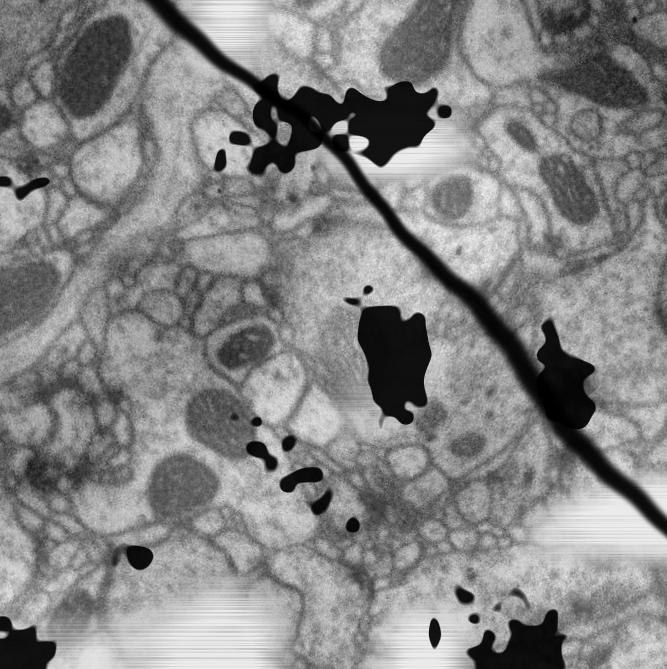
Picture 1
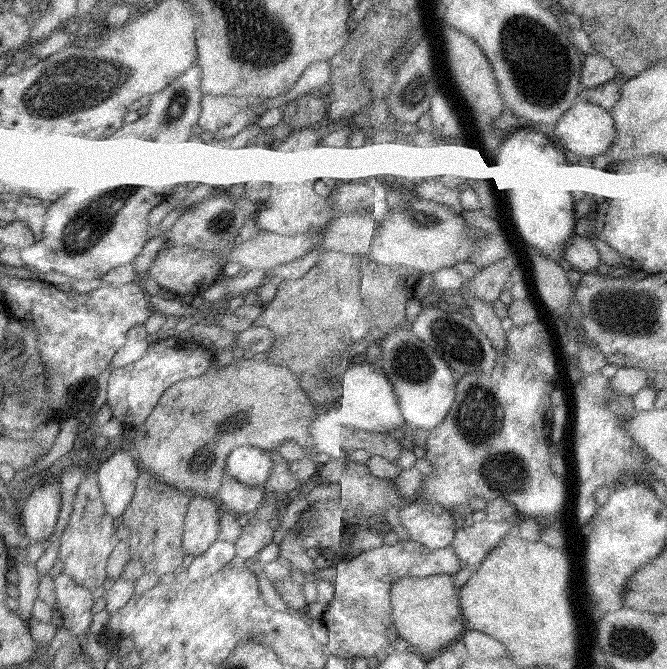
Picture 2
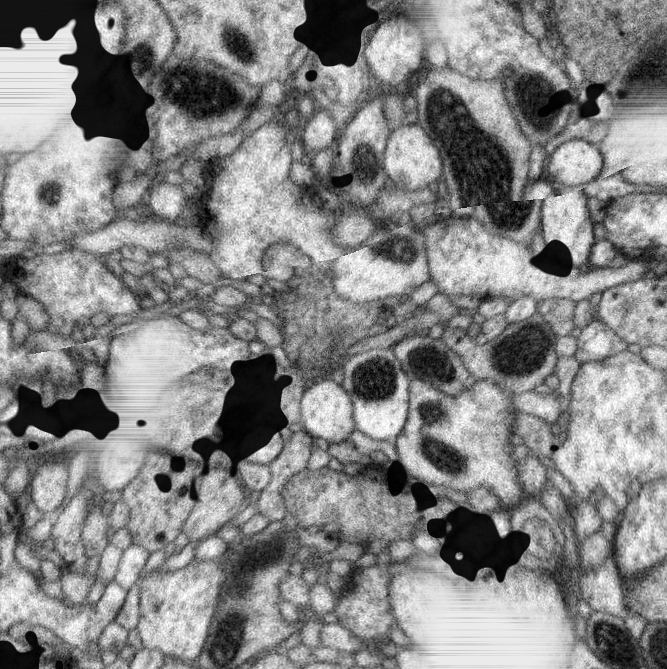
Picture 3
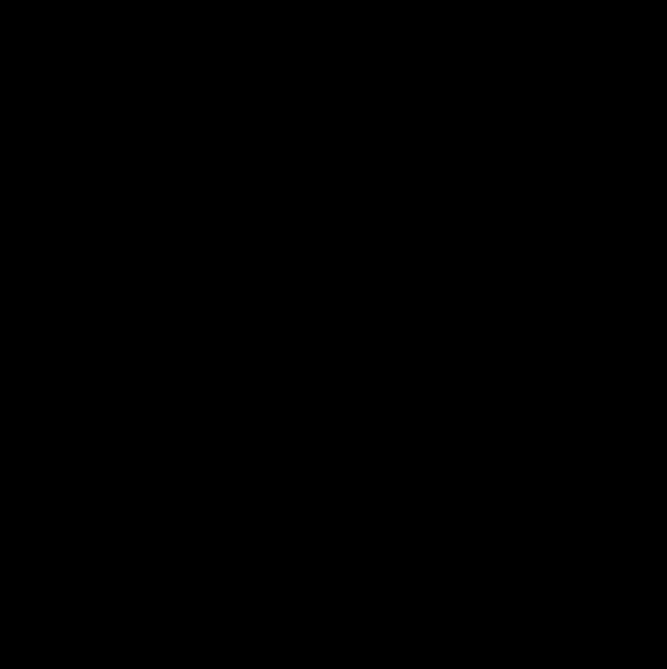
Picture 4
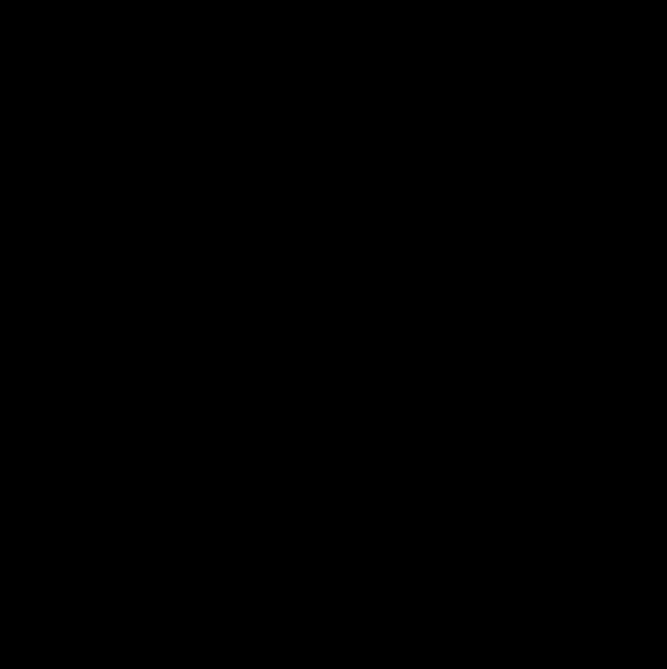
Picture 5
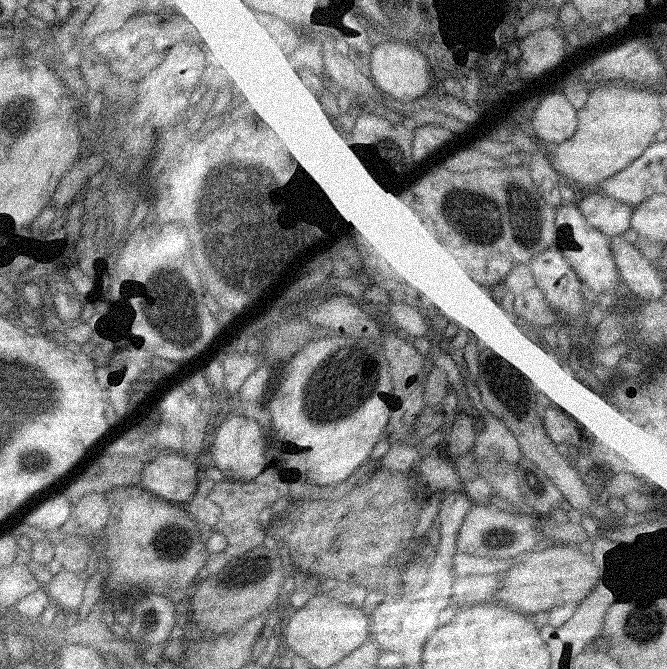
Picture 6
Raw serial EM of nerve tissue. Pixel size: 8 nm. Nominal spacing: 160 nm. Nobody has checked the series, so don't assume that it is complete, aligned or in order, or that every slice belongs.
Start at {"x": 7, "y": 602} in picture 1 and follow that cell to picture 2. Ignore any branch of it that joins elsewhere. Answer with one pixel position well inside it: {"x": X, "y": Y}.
{"x": 630, "y": 528}

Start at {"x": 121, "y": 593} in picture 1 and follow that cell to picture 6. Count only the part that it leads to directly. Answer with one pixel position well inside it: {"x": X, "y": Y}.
{"x": 485, "y": 661}

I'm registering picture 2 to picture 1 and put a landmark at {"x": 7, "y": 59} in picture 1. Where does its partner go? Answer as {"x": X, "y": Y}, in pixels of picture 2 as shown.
{"x": 638, "y": 55}

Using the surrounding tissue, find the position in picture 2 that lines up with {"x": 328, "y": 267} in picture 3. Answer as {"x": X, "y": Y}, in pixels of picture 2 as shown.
{"x": 330, "y": 270}

